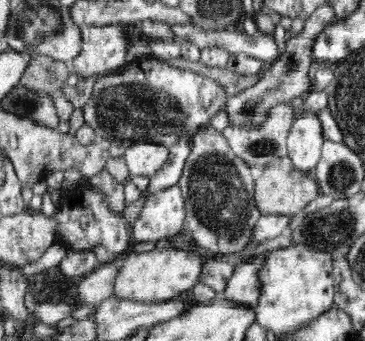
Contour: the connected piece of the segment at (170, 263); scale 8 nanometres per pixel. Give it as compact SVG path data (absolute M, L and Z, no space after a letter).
M175 247L157 249L148 252L128 252L121 258L115 281L113 281L113 295L117 298L137 301L141 303L161 303L189 294L198 282L199 271L204 258L194 251L182 250Z

